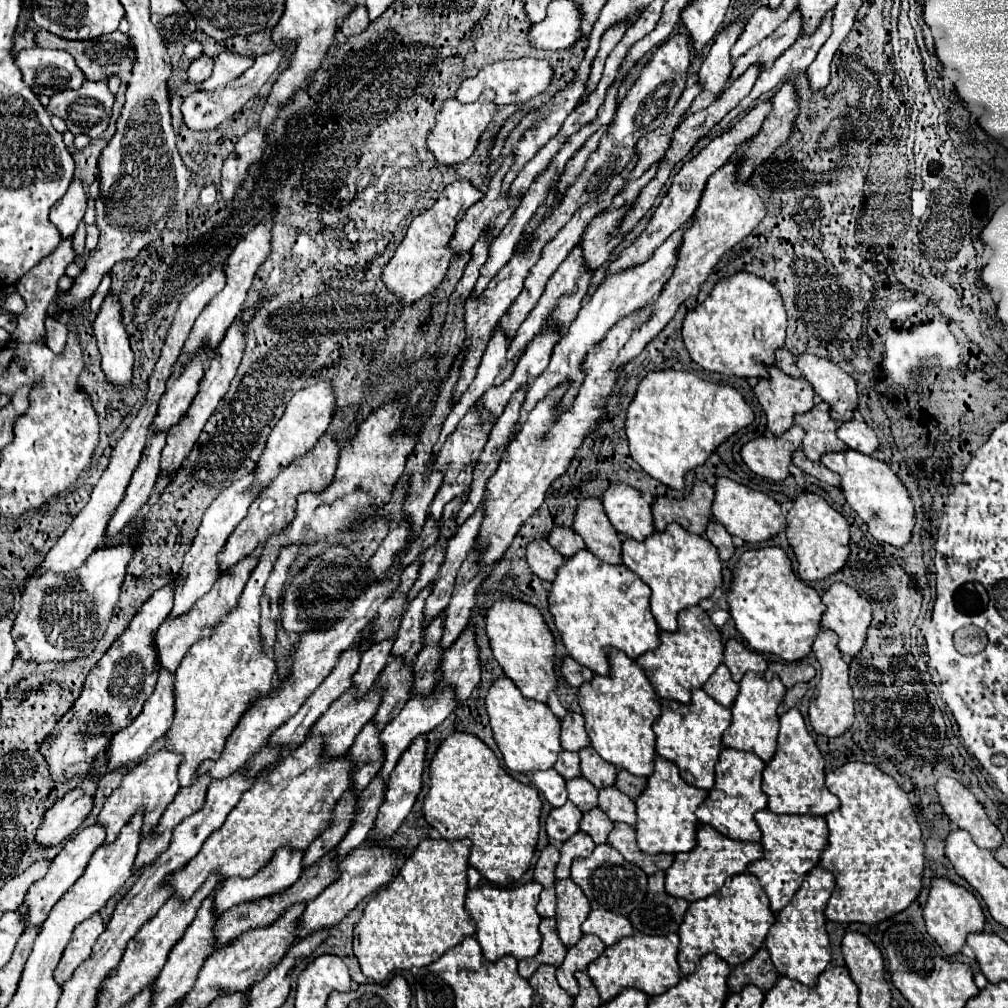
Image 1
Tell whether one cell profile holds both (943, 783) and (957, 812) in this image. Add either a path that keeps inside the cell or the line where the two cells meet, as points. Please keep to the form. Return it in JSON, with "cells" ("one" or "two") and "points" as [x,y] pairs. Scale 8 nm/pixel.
{"cells":"one","points":[[954,797]]}

